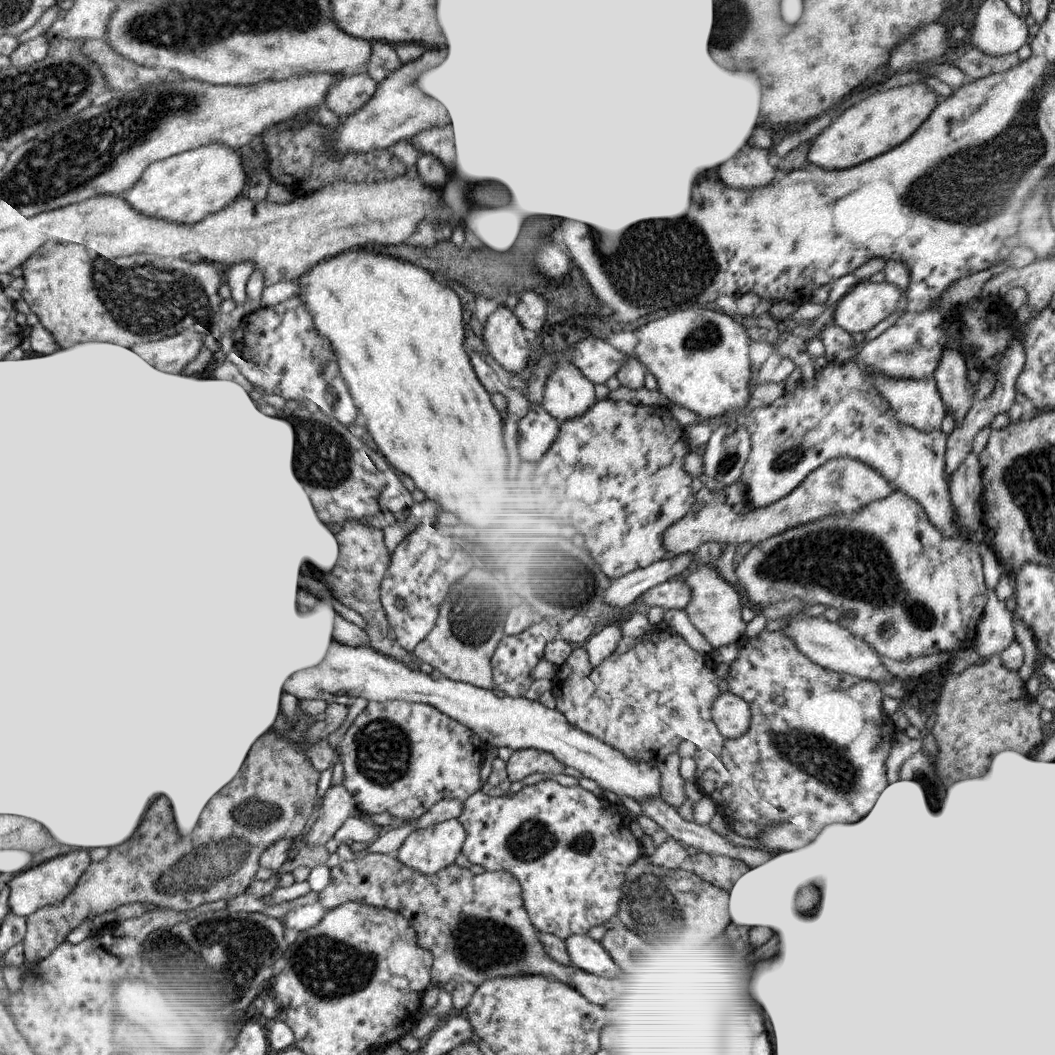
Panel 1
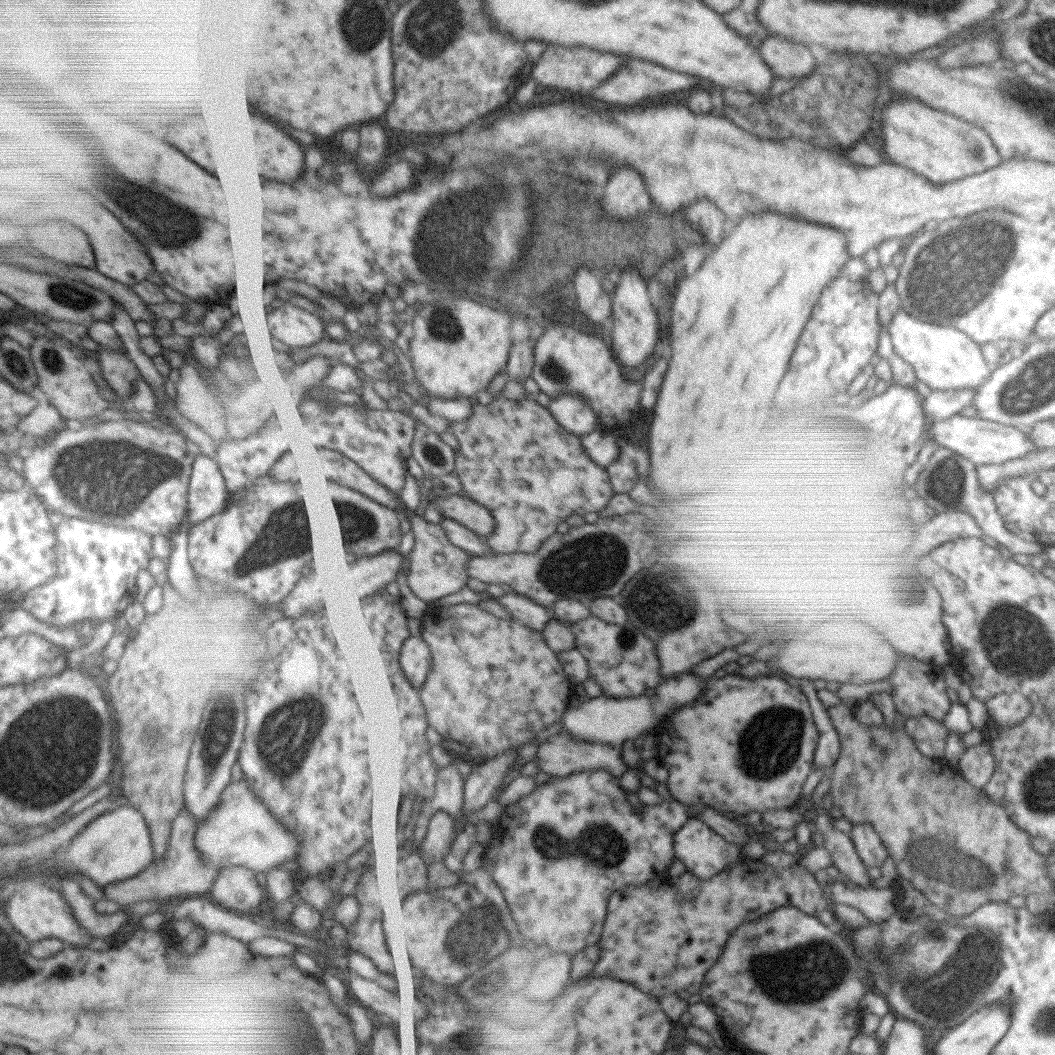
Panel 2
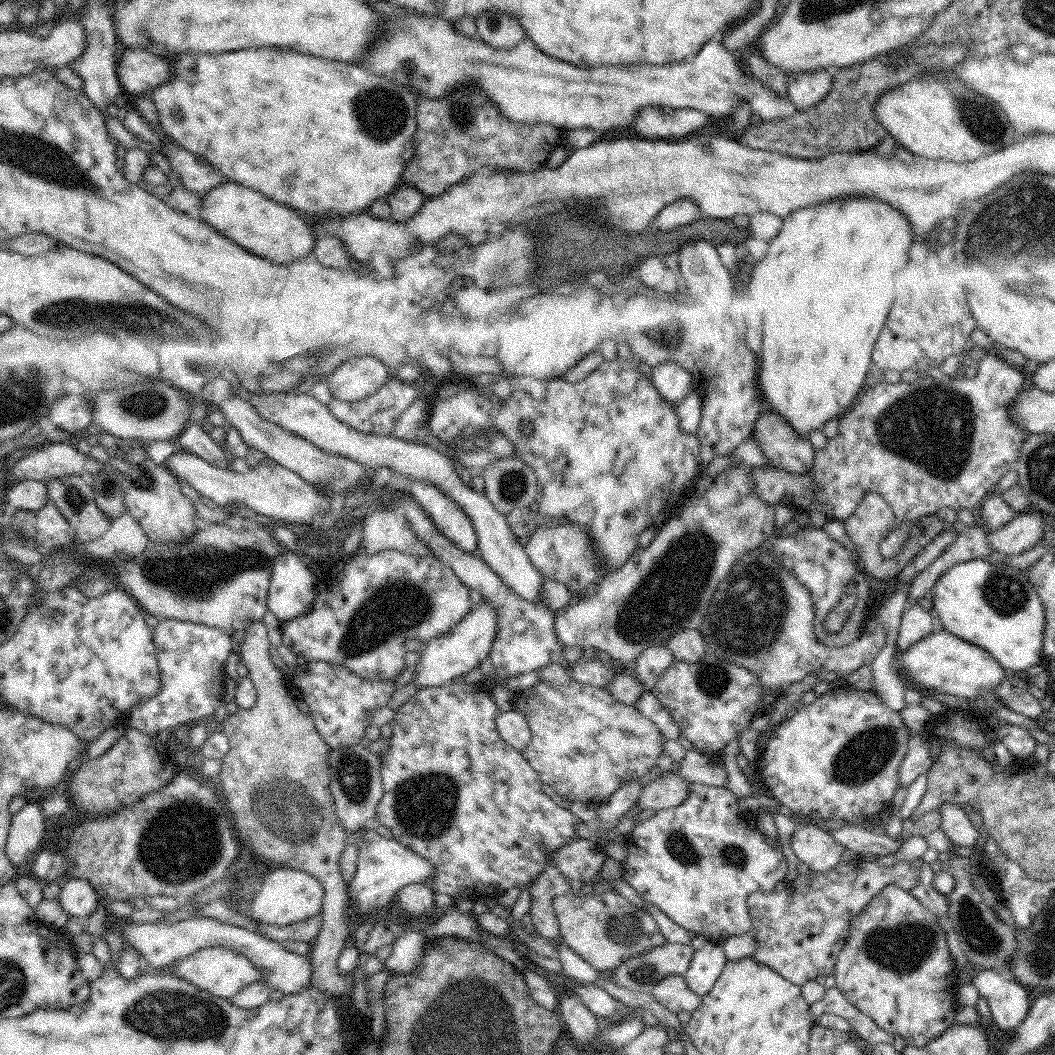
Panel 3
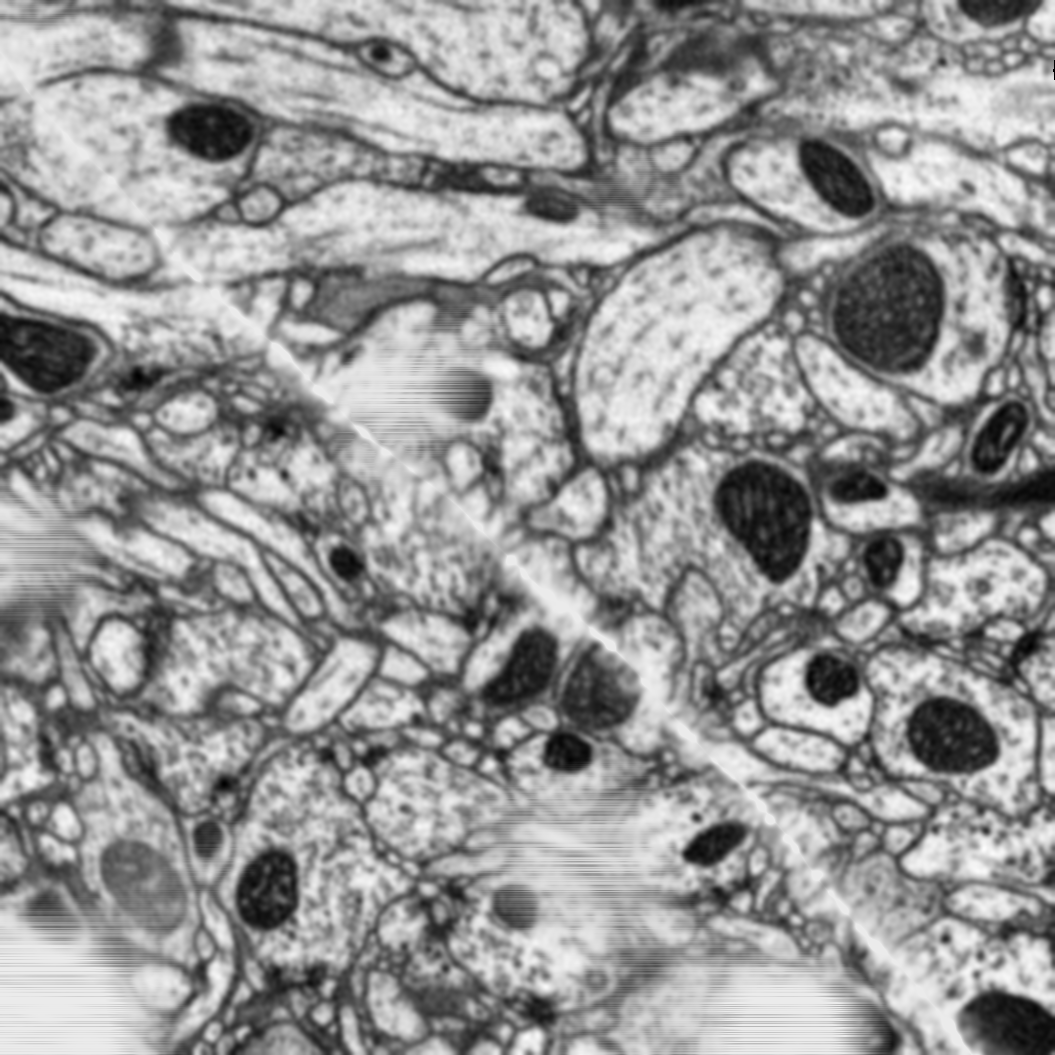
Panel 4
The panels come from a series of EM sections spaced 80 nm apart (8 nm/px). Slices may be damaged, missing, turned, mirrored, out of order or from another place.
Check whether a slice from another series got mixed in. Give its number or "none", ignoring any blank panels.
none

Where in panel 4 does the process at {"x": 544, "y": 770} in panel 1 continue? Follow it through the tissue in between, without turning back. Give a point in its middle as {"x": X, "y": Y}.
{"x": 459, "y": 864}

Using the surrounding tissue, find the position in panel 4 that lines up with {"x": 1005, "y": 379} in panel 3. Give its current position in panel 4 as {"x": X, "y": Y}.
{"x": 849, "y": 465}

